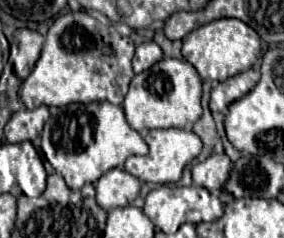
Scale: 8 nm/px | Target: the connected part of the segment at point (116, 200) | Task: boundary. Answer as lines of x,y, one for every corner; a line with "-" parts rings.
121,168
109,170
95,184
97,202
105,210
113,210
113,208
119,208
119,206
129,206
137,198
139,188
141,188
141,182
133,174
121,170

